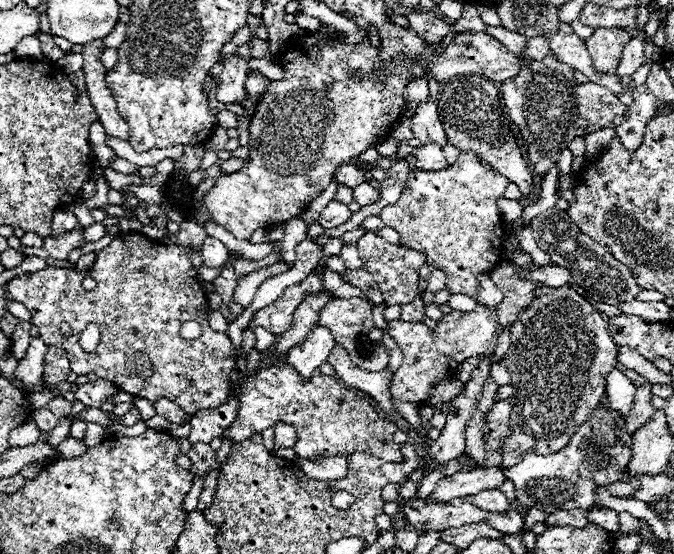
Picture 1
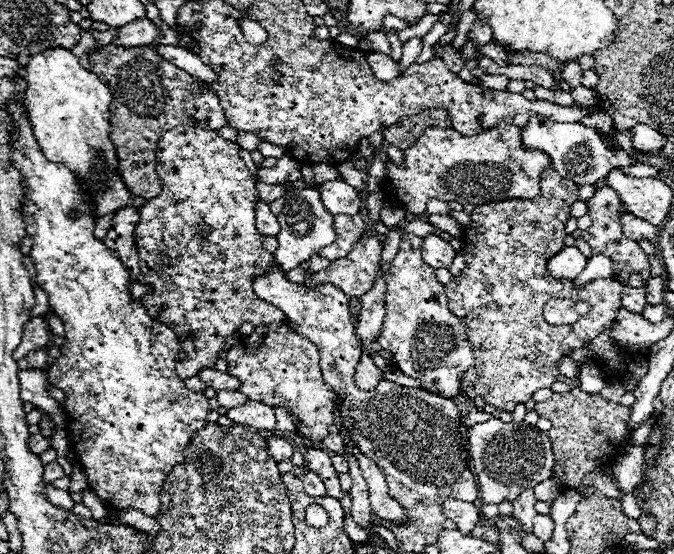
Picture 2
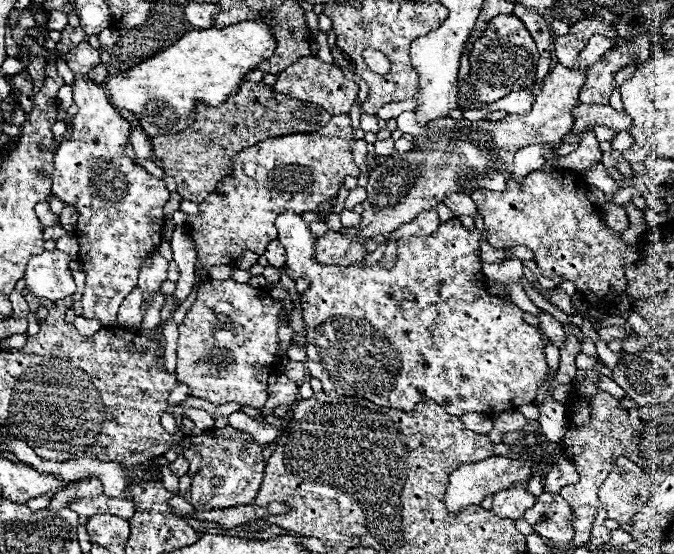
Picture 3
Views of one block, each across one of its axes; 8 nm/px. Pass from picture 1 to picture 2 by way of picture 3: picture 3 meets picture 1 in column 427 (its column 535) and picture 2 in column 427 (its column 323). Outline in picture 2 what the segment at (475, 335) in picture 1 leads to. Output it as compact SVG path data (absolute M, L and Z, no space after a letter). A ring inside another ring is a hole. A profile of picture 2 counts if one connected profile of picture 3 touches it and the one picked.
M404 234L400 240L400 248L396 258L384 266L386 272L386 316L382 324L382 332L378 336L378 342L384 350L388 350L394 358L394 364L404 372L406 376L422 380L428 388L442 390L444 398L454 398L462 394L460 388L460 376L474 366L474 352L466 338L466 328L460 324L460 320L448 310L448 298L444 294L444 286L436 280L436 274L430 266L422 262L422 238L416 234Z

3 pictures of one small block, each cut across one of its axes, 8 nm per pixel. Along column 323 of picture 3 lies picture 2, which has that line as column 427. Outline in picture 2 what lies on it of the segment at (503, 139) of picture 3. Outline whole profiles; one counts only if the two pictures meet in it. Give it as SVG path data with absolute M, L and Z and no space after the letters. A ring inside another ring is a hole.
M430 234L424 238L422 246L422 258L432 268L448 268L456 256L456 250L450 246L450 242Z

